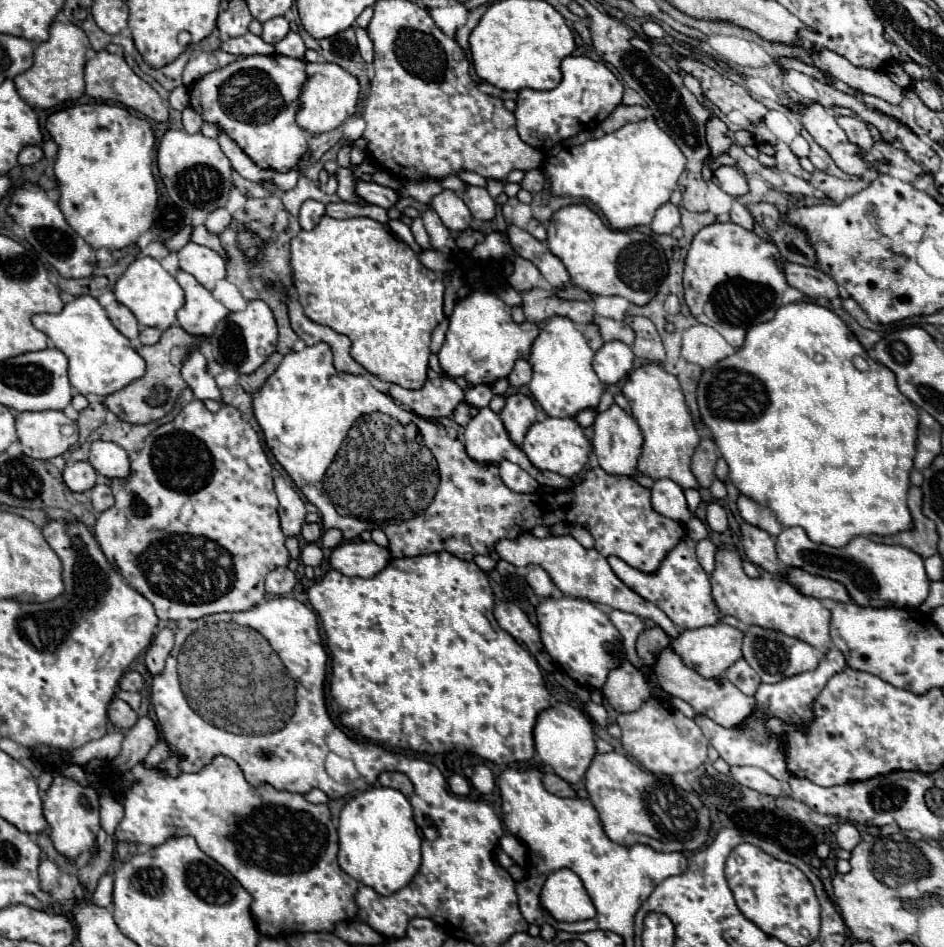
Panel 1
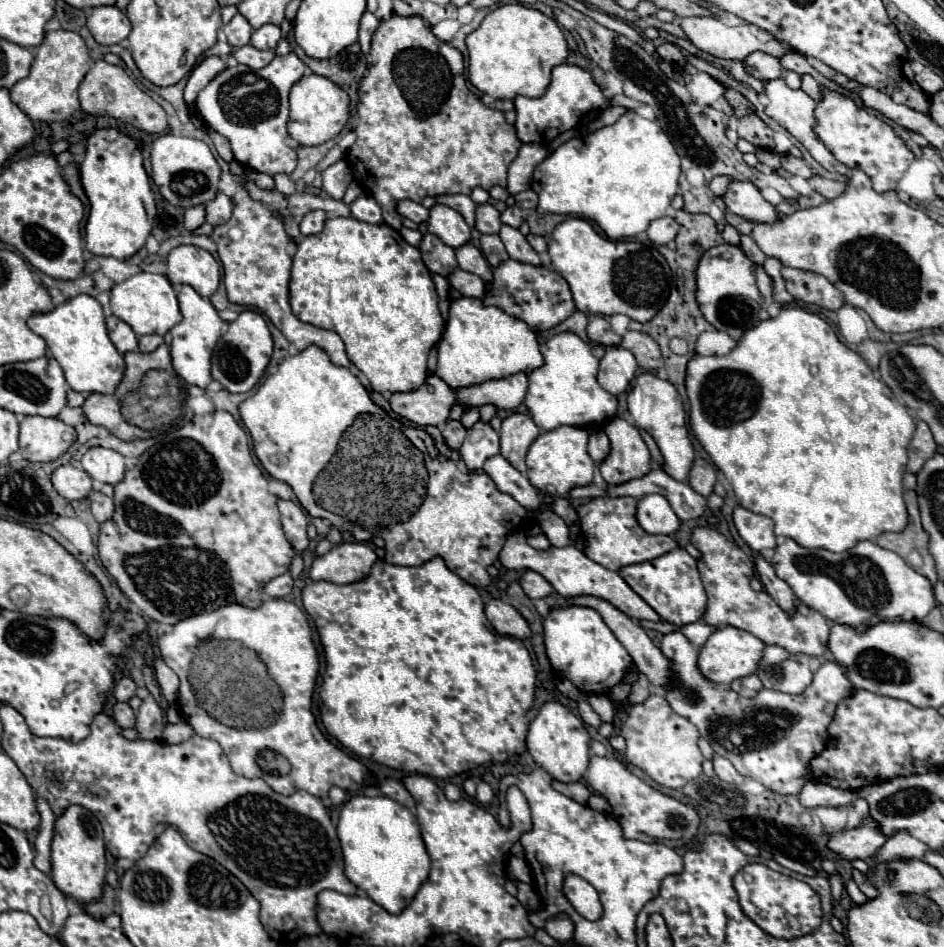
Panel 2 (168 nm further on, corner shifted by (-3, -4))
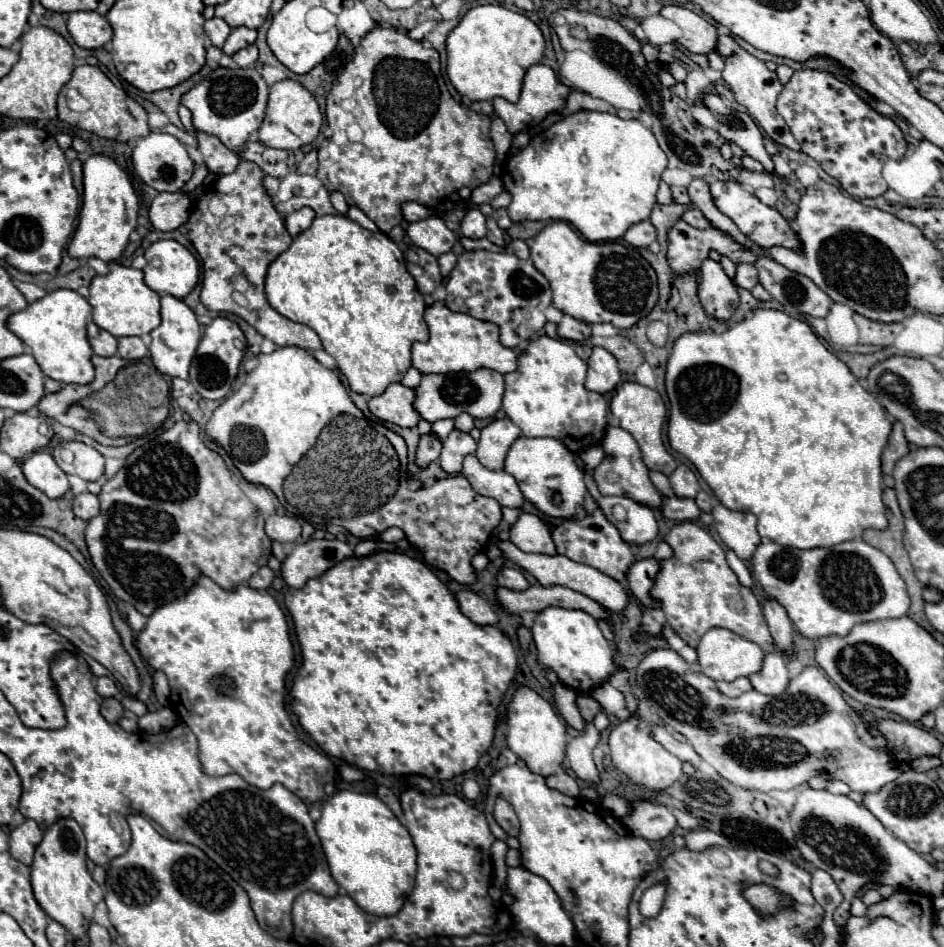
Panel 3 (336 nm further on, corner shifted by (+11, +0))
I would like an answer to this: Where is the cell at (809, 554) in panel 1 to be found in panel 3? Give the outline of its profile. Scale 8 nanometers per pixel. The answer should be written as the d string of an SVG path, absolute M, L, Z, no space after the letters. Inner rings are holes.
M764 538L762 544L756 548L756 554L752 556L752 568L754 568L754 576L758 578L768 598L782 604L790 620L798 628L798 632L810 640L818 640L824 636L846 636L852 630L852 626L860 622L902 618L908 614L910 608L906 584L896 572L892 560L878 548L866 544L864 540L850 540L830 548L796 550Z

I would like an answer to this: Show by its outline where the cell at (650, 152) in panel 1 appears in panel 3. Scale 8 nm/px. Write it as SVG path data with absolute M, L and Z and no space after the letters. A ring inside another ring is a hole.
M580 110L552 124L532 142L510 154L502 184L510 192L512 202L506 208L512 222L524 220L560 220L570 222L590 242L610 242L622 238L624 232L642 220L646 220L656 204L656 190L668 158L658 146L652 130L640 120L622 120L616 114Z

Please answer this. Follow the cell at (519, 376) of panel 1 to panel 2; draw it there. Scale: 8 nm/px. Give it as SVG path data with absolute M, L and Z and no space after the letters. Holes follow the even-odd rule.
M518 372L510 378L502 380L488 380L480 386L470 386L470 388L460 388L456 390L456 398L464 406L484 406L484 404L494 404L496 408L504 410L514 410L516 406L522 404L524 396L528 390L528 374Z

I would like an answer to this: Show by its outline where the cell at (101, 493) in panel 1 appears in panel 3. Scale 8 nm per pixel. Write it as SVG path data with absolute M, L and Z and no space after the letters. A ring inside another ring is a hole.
M82 492L78 496L74 496L72 500L72 506L74 506L74 514L82 520L92 520L94 516L98 516L100 512L100 504L98 504L98 498L90 492Z

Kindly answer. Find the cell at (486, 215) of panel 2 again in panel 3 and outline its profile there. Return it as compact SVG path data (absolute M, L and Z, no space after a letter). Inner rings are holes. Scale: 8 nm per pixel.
M478 208L468 210L468 214L464 216L464 220L460 224L460 232L462 232L462 236L472 238L472 240L484 238L486 236L486 216Z

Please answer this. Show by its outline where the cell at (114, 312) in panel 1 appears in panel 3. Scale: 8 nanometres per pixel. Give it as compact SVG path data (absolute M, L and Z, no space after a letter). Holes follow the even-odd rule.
M94 322L88 324L88 342L90 342L94 354L98 354L98 356L114 356L116 354L118 340L110 332L98 328Z

